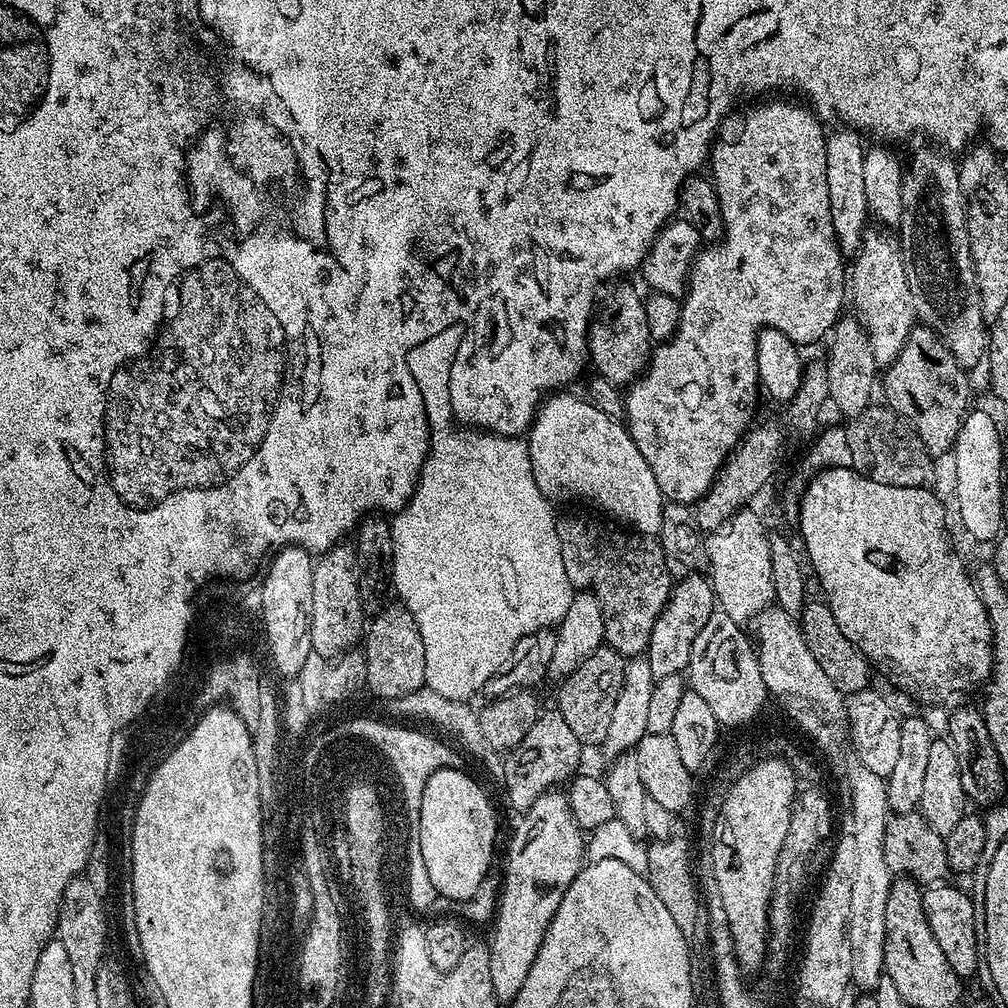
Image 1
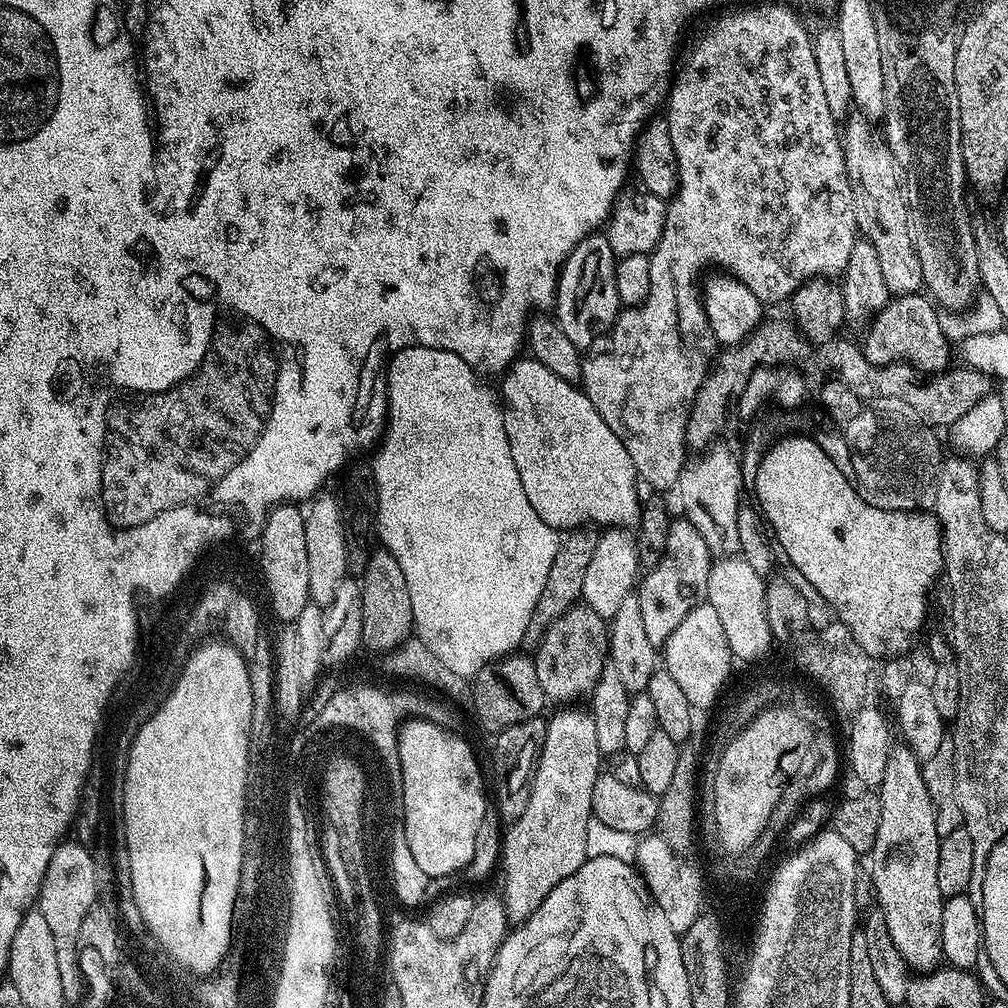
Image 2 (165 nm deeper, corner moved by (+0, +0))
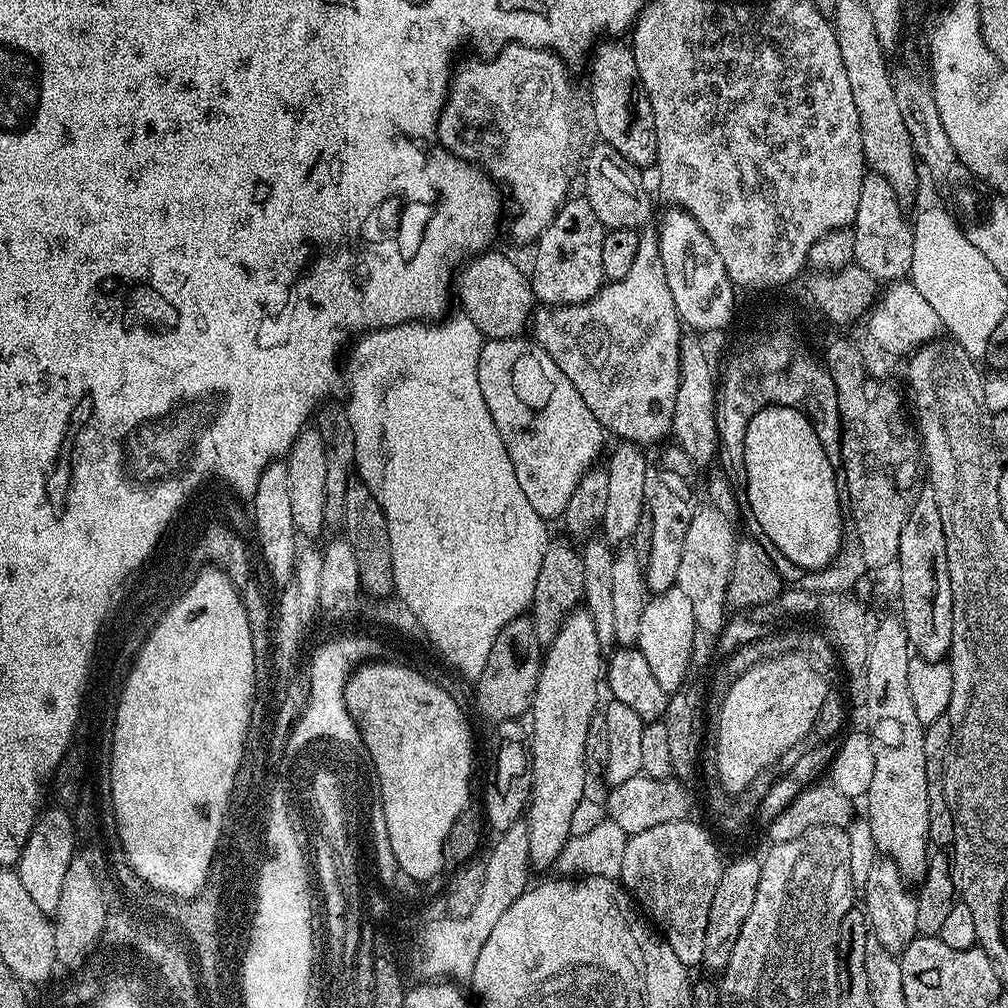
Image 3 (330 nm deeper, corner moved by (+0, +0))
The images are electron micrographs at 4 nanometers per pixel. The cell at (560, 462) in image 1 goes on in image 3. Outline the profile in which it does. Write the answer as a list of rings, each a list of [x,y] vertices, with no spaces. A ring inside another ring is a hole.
[[[528,338],[485,339],[478,354],[478,386],[482,386],[486,410],[490,410],[490,418],[494,418],[494,426],[498,426],[498,434],[502,434],[502,442],[510,454],[510,462],[514,462],[514,474],[518,474],[522,494],[526,494],[530,506],[534,506],[545,521],[552,522],[555,516],[556,519],[563,517],[566,502],[570,502],[570,494],[574,494],[574,486],[578,486],[580,479],[599,461],[596,459],[600,451],[601,456],[605,451],[606,433],[598,418],[590,414],[586,402],[582,402],[582,394],[578,394],[574,382],[558,370],[554,358]]]

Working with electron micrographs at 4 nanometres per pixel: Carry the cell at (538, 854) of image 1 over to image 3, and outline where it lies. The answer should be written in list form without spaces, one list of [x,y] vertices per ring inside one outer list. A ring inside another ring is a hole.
[[[573,610],[562,622],[558,634],[546,646],[542,656],[538,686],[530,709],[530,771],[532,773],[532,795],[526,809],[526,823],[530,834],[528,862],[533,869],[549,868],[555,865],[562,846],[566,846],[570,830],[570,817],[578,802],[585,799],[584,783],[590,769],[586,758],[587,728],[593,715],[598,712],[596,691],[602,688],[602,649],[594,630],[594,618],[586,610]]]

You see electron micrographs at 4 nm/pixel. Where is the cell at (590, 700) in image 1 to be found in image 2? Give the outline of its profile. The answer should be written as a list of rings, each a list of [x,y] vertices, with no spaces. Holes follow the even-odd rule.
[[[577,602],[572,605],[570,610],[566,610],[566,614],[562,614],[562,618],[558,618],[544,632],[544,637],[534,649],[534,659],[536,661],[536,669],[538,670],[538,683],[542,685],[545,697],[549,701],[552,700],[556,706],[572,706],[580,699],[591,697],[598,678],[602,674],[605,664],[609,663],[608,658],[608,630],[609,621],[604,620],[598,614],[594,614],[594,610],[590,610],[587,604]]]

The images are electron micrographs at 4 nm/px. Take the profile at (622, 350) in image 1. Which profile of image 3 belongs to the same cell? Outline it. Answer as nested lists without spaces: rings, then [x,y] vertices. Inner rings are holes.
[[[569,198],[565,200],[563,206],[556,212],[555,218],[546,226],[546,230],[535,241],[536,261],[530,267],[530,279],[532,281],[533,294],[535,299],[544,306],[570,306],[571,304],[581,304],[594,294],[598,294],[604,287],[606,281],[602,270],[602,242],[604,241],[605,226],[598,222],[598,214],[594,214],[594,209],[590,202],[583,198]]]

